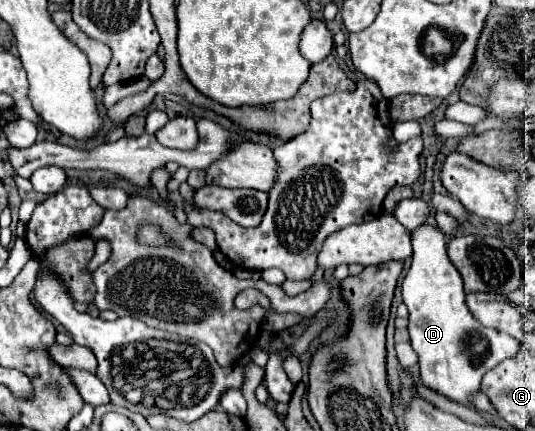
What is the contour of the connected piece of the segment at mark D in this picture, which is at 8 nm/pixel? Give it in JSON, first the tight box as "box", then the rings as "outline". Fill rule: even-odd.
{"box":[403,224,519,408],"outline":[[[421,224],[421,228],[411,232],[413,262],[403,280],[403,302],[409,308],[409,336],[413,350],[419,354],[421,382],[429,390],[443,394],[445,398],[475,408],[471,398],[479,392],[481,378],[487,370],[505,358],[511,358],[519,350],[519,340],[511,334],[483,328],[465,306],[463,280],[455,264],[447,256],[447,238],[441,228],[431,224]],[[481,332],[487,340],[485,354],[473,354],[469,334]]]}

